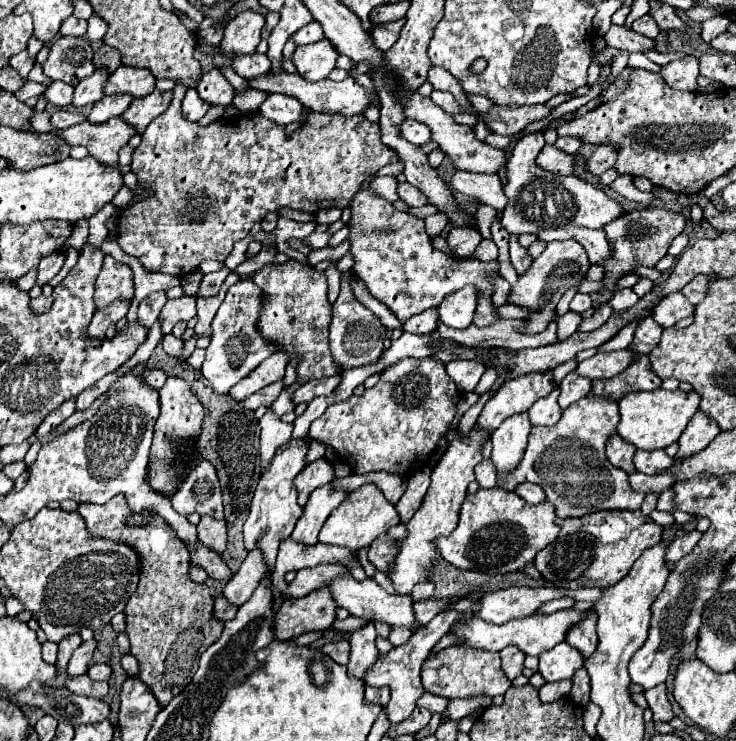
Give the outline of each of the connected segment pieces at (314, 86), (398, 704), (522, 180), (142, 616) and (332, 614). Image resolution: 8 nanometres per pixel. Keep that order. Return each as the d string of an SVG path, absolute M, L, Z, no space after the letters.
M270 71L270 73L264 73L264 77L248 79L248 89L258 89L258 91L264 91L264 93L292 95L292 97L296 97L302 105L306 105L312 111L340 113L340 115L360 115L360 113L364 113L376 101L376 95L372 91L364 89L362 85L358 85L352 77L346 77L344 81L338 81L338 83L336 81L330 81L330 79L310 83L310 81L304 81L302 77L296 77L296 75L272 73Z
M476 595L474 597L464 597L456 605L452 605L450 611L438 613L428 625L424 625L422 629L412 633L408 643L404 643L400 647L394 647L386 657L380 655L380 659L374 665L374 669L368 671L366 685L372 685L372 687L384 687L386 685L386 687L390 687L391 698L385 709L392 725L396 725L396 723L400 723L400 721L404 721L404 719L408 719L412 715L412 711L416 709L416 701L424 693L424 687L420 683L420 667L422 667L422 663L428 659L432 647L450 631L450 625L460 617L460 613L464 613L464 611L472 613L472 603L476 599L478 599Z
M530 133L518 141L512 159L508 163L508 185L504 193L508 197L508 207L504 209L502 227L508 233L536 233L540 227L556 225L580 225L588 229L602 229L608 221L622 215L622 207L604 195L604 191L594 185L580 181L578 177L562 177L554 173L544 173L536 165L536 153L544 147L544 133Z
M114 497L104 505L80 503L78 513L84 517L94 537L128 541L142 555L142 575L138 589L124 607L126 635L132 643L132 655L140 661L140 681L148 685L160 707L166 707L194 677L200 653L208 649L222 633L220 619L212 615L212 597L206 585L198 585L188 577L188 549L176 537L172 527L152 513L144 513L150 521L146 527L126 527L124 519L132 515L122 497Z
M316 589L300 599L292 599L292 601L284 601L280 605L280 609L274 611L274 639L280 641L290 641L294 637L300 637L304 633L310 631L320 631L320 629L328 629L336 619L336 603L332 603L332 597L328 593L328 589Z

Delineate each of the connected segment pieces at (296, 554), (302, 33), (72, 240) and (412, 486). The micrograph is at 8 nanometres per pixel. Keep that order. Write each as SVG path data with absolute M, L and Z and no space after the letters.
M286 537L280 543L280 551L276 557L276 565L272 569L272 585L280 592L284 592L288 584L284 580L284 575L288 571L300 571L304 567L316 567L324 563L342 563L348 567L350 575L356 579L364 579L364 569L352 549L344 549L338 545L304 545L294 541L292 537Z
M312 21L312 23L308 23L304 29L296 31L296 33L292 35L292 39L296 41L296 45L310 45L310 43L322 41L322 39L324 39L324 33L322 33L320 23Z
M81 219L74 225L75 226L73 227L73 234L71 234L69 239L60 249L67 250L68 248L73 247L80 254L89 235L89 222L88 219Z
M424 467L424 469L418 469L418 471L414 471L410 475L408 489L406 489L406 493L402 495L402 499L396 505L402 523L408 523L412 519L412 515L416 513L416 509L420 507L426 491L428 491L428 485L430 485L430 473L432 471L428 467Z

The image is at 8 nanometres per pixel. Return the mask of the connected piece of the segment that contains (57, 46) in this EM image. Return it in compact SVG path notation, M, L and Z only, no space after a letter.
M58 37L50 45L50 55L42 65L44 75L52 81L58 79L68 85L76 85L94 73L92 53L94 51L86 37Z

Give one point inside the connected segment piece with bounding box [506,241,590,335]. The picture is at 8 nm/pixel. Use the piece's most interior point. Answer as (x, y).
(563, 263)

